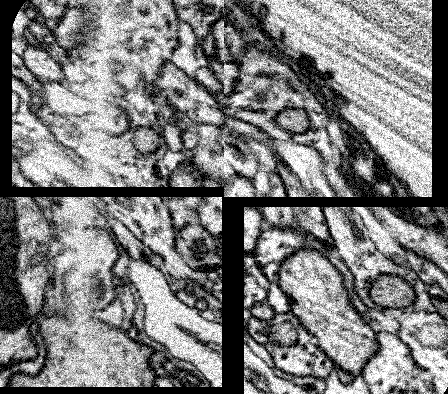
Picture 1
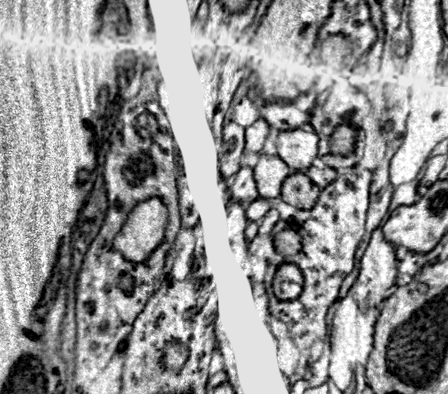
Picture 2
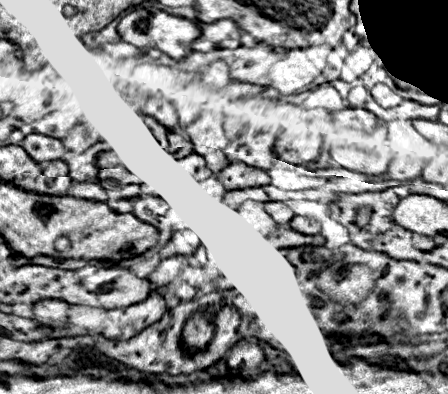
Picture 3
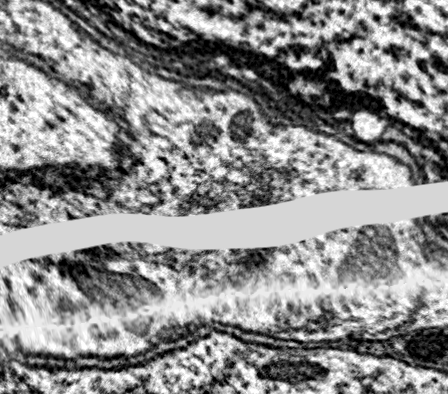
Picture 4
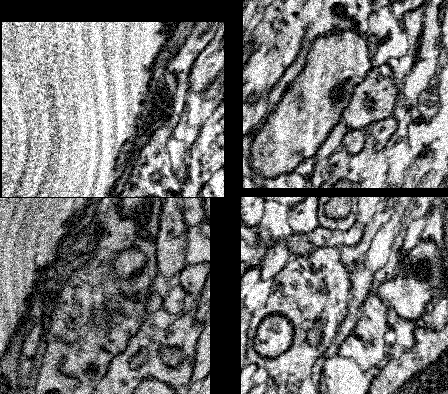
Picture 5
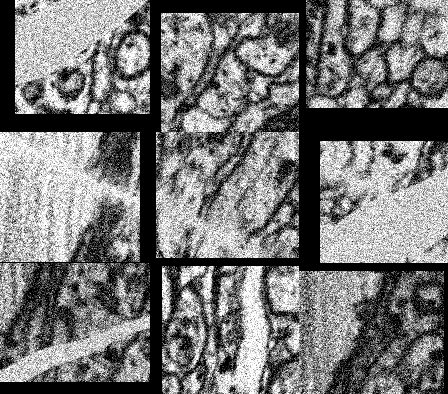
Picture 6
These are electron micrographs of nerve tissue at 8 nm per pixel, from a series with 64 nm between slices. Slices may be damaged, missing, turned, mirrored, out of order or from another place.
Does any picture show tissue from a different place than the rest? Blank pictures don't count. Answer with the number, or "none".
4

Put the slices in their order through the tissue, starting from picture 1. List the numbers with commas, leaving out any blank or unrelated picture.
1, 2, 6, 5, 3

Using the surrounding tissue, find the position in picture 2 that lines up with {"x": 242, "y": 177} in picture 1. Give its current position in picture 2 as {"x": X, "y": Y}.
{"x": 245, "y": 134}

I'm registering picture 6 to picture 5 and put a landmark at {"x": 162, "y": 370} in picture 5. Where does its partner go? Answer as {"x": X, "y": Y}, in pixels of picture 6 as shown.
{"x": 58, "y": 97}

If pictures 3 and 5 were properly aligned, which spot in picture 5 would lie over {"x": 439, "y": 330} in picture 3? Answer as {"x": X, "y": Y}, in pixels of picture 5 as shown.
{"x": 36, "y": 382}

